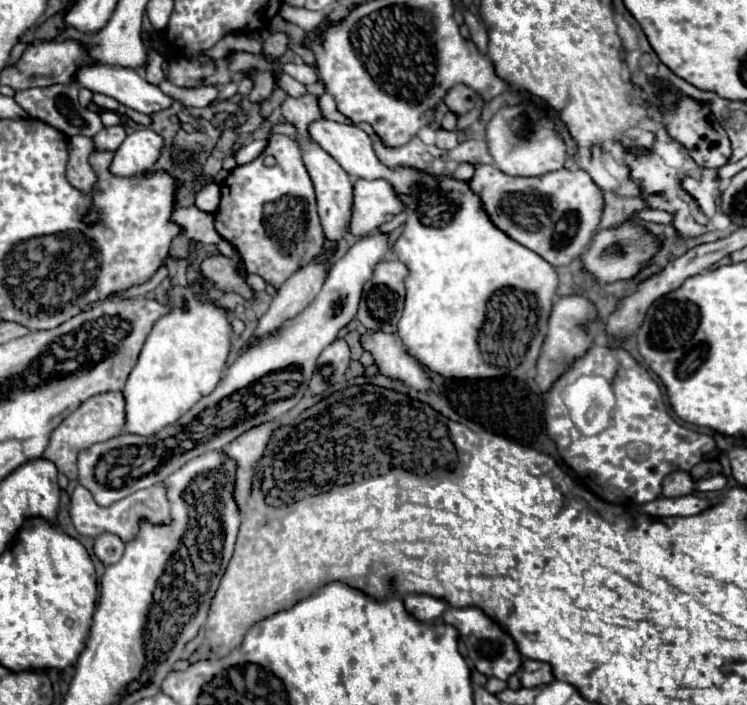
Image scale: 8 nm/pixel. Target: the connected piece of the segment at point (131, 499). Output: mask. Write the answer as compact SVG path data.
M76 485L76 489L70 495L70 517L72 517L72 523L74 523L74 527L80 535L98 537L98 535L110 531L110 533L116 533L122 541L128 543L136 537L140 519L148 519L152 523L168 523L170 521L170 505L166 501L166 489L162 485L154 485L150 489L136 491L128 497L124 497L122 501L116 501L110 507L100 507L92 499L88 489L84 489L82 485Z

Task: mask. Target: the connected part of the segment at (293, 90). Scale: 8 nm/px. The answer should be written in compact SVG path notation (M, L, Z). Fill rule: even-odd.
M274 72L274 79L280 83L281 88L291 97L302 96L303 84L286 73Z

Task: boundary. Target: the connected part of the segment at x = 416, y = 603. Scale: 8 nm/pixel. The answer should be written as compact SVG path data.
M418 593L404 595L404 603L406 603L406 609L416 619L426 621L426 623L438 619L448 605L444 599L438 599L438 597L432 597L432 595L418 595Z

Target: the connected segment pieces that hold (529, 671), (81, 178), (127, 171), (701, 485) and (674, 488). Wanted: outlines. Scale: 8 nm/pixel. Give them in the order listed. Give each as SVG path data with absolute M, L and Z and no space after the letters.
M524 661L524 667L520 671L520 679L526 689L534 689L534 687L542 687L542 685L552 683L554 675L552 675L552 667L544 661Z
M70 137L68 139L68 163L66 179L70 185L78 187L84 193L90 193L96 185L96 175L88 163L88 155L94 151L94 141L90 137Z
M140 129L130 133L116 149L110 171L118 177L130 177L150 169L164 147L164 139L152 129Z
M714 475L708 479L698 479L696 489L698 491L720 491L726 487L726 477L724 475Z
M674 471L668 473L662 485L662 495L664 497L680 497L688 495L694 491L694 479L690 477L688 471Z

